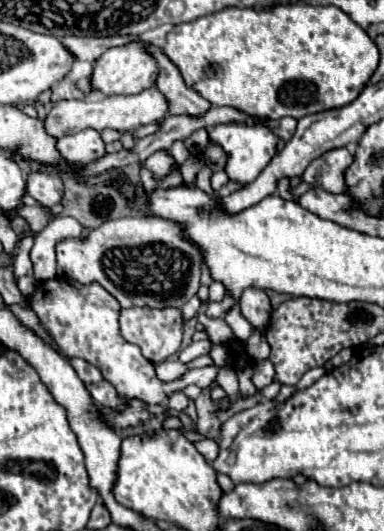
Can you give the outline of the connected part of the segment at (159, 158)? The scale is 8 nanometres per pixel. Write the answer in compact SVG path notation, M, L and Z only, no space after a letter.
M157 151L145 161L146 168L158 177L164 177L172 165L176 165L176 161L166 151Z

